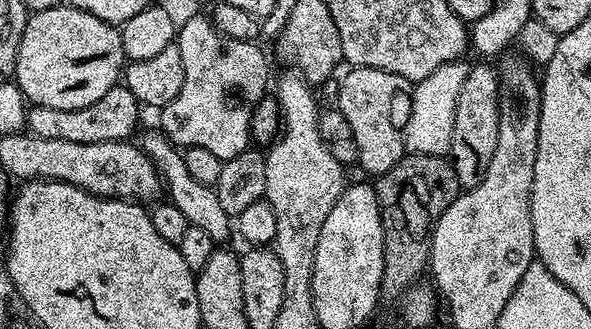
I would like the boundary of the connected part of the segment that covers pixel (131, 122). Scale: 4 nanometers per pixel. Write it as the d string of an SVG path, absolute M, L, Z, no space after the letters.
M115 86L104 94L92 106L80 110L52 110L52 106L33 105L26 114L26 128L29 135L40 138L61 138L63 142L112 142L113 140L129 141L138 128L138 111L140 105L136 94L125 86Z

